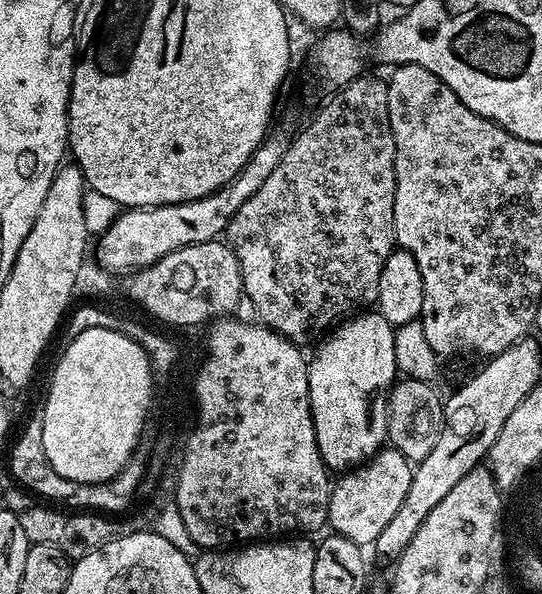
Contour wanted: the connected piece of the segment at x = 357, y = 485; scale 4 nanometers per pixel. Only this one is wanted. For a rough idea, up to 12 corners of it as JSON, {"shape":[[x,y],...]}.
{"shape":[[384,446],[331,485],[330,531],[360,546],[409,491],[412,461]]}

